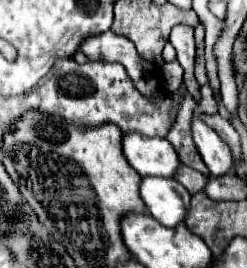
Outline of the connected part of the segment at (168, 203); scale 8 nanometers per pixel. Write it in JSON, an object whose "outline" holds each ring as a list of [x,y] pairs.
{"outline":[[[144,177],[140,183],[140,197],[148,213],[164,227],[182,223],[190,205],[190,193],[174,179]]]}

